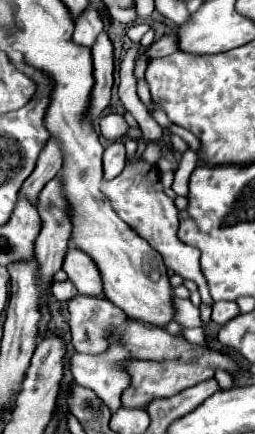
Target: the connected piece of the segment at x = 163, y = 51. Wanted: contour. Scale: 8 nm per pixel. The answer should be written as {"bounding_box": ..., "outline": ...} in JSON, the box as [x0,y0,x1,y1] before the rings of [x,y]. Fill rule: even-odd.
{"bounding_box":[146,34,178,58],"outline":[[[166,34],[158,42],[154,42],[146,54],[148,54],[148,58],[160,58],[160,56],[168,56],[176,50],[178,50],[178,34]]]}

